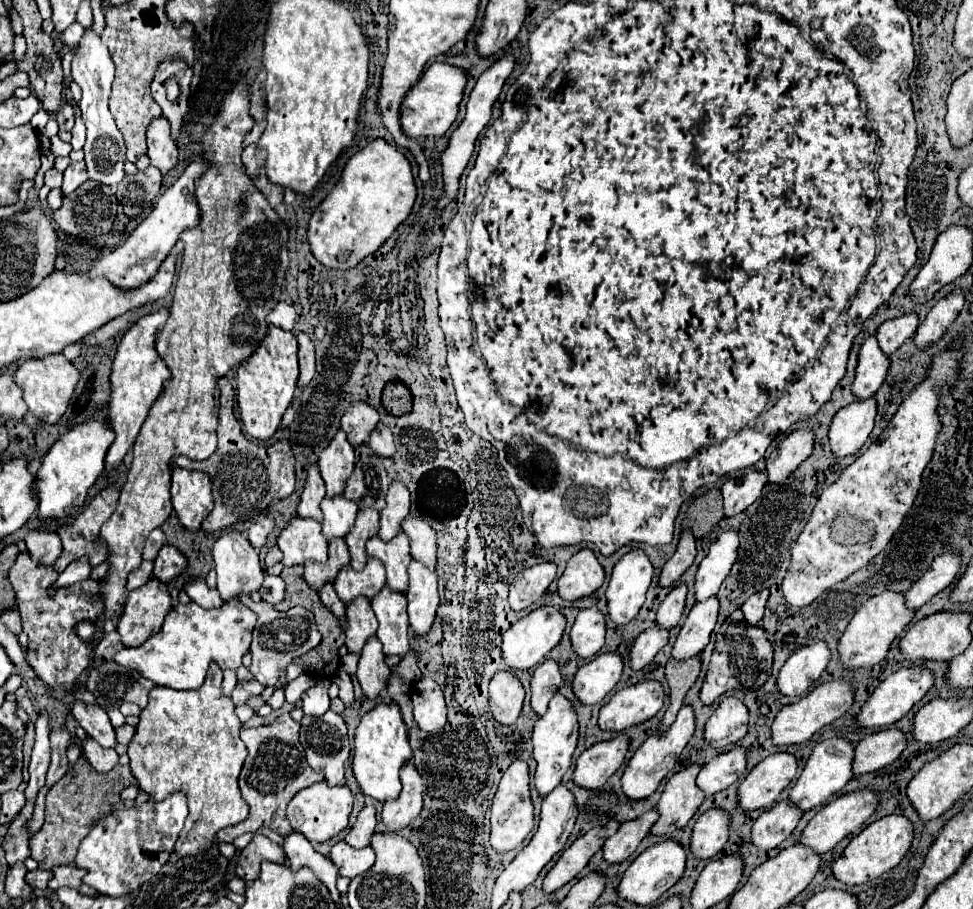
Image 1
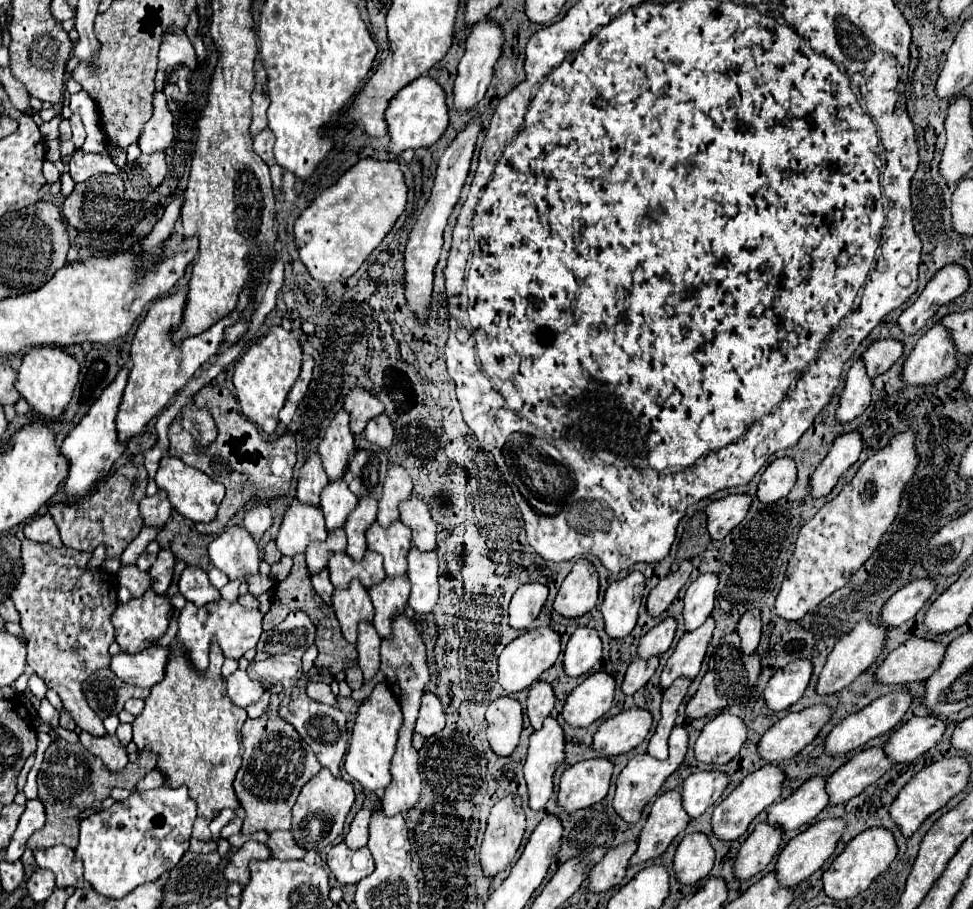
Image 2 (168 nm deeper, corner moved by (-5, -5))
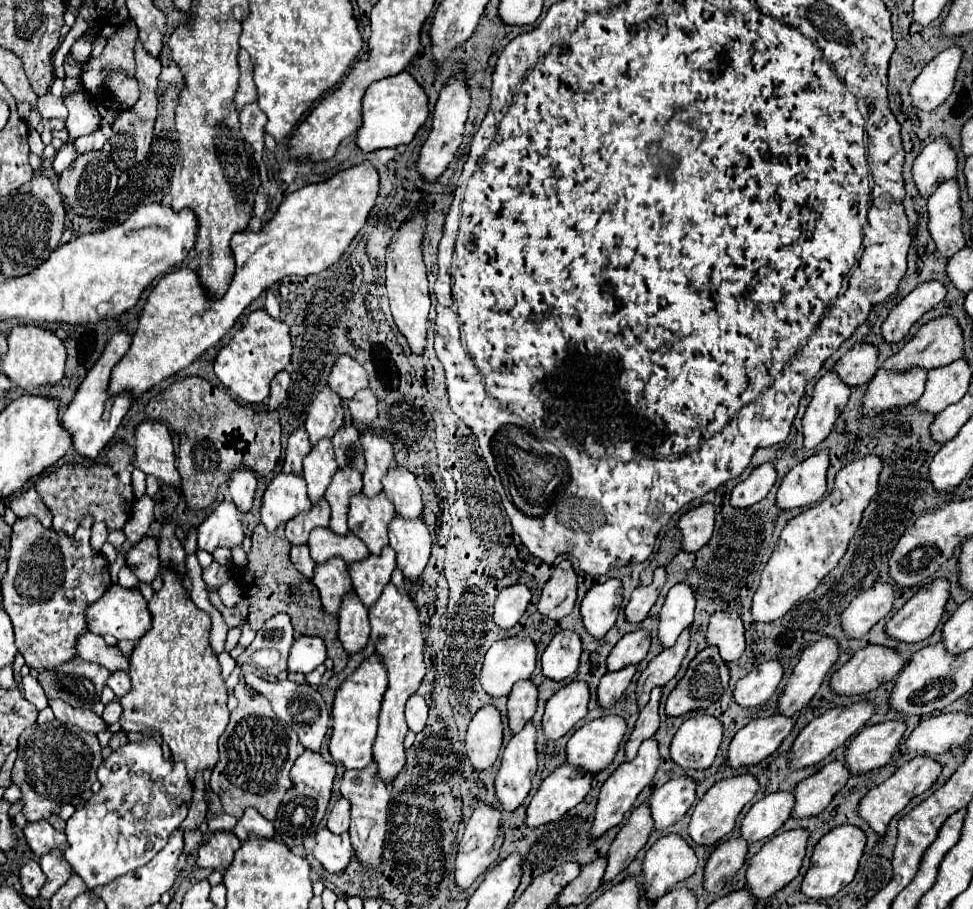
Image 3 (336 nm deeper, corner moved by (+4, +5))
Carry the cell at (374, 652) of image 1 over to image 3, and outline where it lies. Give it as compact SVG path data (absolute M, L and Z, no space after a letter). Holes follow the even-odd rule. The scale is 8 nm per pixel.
M354 591L344 595L342 599L338 613L338 637L350 655L358 653L370 637L368 609L360 603Z

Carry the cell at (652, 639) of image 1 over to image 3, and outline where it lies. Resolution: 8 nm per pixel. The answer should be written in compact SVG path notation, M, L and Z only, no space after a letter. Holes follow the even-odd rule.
M628 667L628 669L616 671L616 673L606 673L600 679L598 689L596 689L598 705L604 707L604 709L610 709L620 699L620 695L624 693L624 689L630 685L634 673L636 673L636 667Z

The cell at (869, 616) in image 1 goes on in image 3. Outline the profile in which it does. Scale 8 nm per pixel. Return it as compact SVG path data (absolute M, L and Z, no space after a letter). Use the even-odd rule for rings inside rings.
M820 639L812 647L804 649L798 665L794 667L784 691L778 697L776 713L784 717L794 717L818 691L820 683L828 675L830 667L838 659L836 639Z

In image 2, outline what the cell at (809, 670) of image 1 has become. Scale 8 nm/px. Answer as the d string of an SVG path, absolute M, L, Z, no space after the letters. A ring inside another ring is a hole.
M797 659L787 667L779 669L767 683L763 697L769 709L783 711L797 703L813 675L813 663L809 659Z

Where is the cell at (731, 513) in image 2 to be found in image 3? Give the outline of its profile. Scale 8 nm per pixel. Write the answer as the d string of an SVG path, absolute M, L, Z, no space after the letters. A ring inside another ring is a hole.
M700 505L684 513L678 521L678 529L682 535L680 549L686 553L694 553L708 543L714 531L714 507Z

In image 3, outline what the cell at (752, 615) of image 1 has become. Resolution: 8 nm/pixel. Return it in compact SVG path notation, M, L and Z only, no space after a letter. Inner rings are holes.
M720 611L710 617L706 643L718 647L724 663L736 661L744 653L744 625L736 611Z

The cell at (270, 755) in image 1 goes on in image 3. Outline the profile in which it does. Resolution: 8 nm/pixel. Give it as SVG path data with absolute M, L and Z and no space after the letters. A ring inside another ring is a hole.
M238 683L234 689L238 707L230 713L230 723L218 741L220 759L212 769L210 789L220 797L226 813L240 817L246 807L254 807L262 817L272 821L284 793L292 787L288 771L304 747L296 731L272 713L268 699L262 695L252 699L248 689L250 687L244 683Z

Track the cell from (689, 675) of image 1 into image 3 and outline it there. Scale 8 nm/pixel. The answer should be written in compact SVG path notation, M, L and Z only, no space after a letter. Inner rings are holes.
M660 687L652 689L652 695L650 695L650 701L648 701L646 709L640 711L640 717L634 725L634 731L630 733L630 737L626 741L626 761L632 761L632 757L636 757L636 753L638 753L640 743L650 739L656 733L658 723L660 723L660 717L658 717L660 697L662 697L662 689Z

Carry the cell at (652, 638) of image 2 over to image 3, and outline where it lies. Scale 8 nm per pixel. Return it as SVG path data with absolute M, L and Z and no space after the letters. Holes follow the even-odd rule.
M638 629L634 633L624 635L606 659L608 671L620 671L628 665L638 665L646 657L648 647L650 647L650 633L648 631Z

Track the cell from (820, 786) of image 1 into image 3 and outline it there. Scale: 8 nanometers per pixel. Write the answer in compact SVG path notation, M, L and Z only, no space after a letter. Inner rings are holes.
M778 791L766 795L758 803L754 803L744 815L740 825L740 837L744 837L744 841L748 843L756 843L774 835L774 831L778 831L790 817L790 809L792 791Z

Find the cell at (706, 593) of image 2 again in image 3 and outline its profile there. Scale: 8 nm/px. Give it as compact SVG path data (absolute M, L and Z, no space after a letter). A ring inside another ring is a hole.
M674 585L658 613L658 643L666 649L690 627L694 617L694 593L688 585Z

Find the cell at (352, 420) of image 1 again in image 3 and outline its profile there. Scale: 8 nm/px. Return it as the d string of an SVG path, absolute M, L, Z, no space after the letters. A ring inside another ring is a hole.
M340 355L332 365L332 371L328 375L328 385L344 401L348 401L354 397L356 391L368 387L368 377L360 363L356 363L348 355Z

